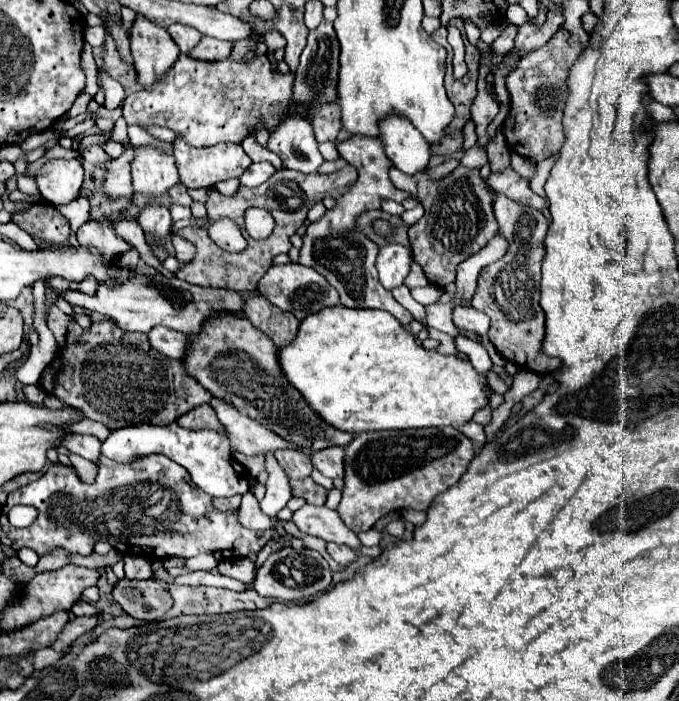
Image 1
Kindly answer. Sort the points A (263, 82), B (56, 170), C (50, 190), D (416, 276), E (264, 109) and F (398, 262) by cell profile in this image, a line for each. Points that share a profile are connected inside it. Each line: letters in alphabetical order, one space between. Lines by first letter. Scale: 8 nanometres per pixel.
A E
B C
D
F

